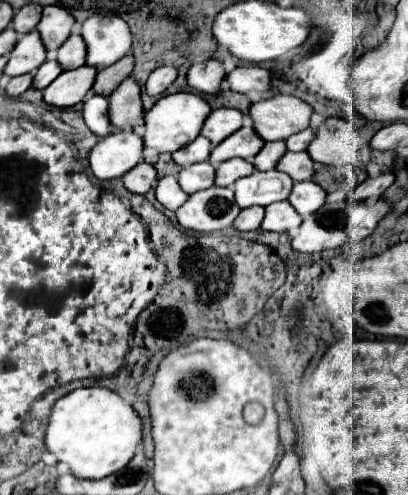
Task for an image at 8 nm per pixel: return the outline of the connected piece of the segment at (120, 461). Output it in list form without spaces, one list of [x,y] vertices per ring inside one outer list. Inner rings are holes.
[[[74,389],[54,403],[44,443],[60,463],[68,465],[74,477],[102,479],[126,467],[126,463],[142,447],[142,421],[136,411],[110,389]]]

